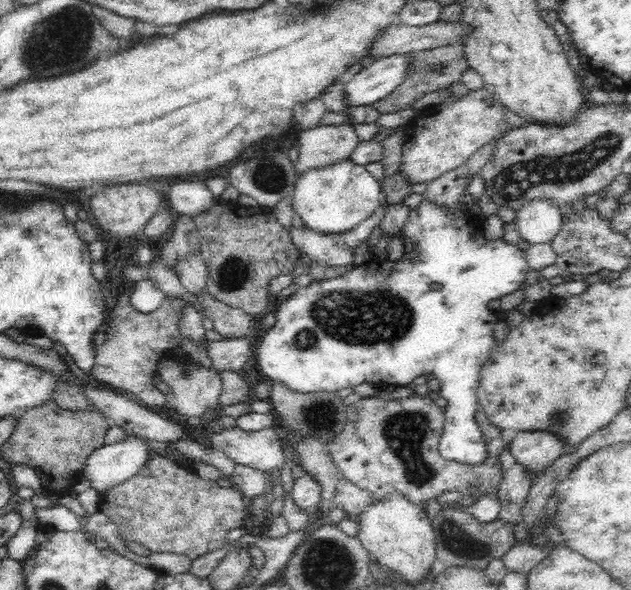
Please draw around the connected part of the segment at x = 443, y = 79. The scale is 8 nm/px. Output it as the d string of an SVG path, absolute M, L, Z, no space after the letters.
M461 44L445 45L436 49L429 49L423 52L414 53L409 63L409 69L401 81L401 85L379 101L371 105L371 110L376 113L384 114L388 112L399 111L399 109L407 109L413 105L417 99L421 99L426 93L431 91L443 91L449 85L461 82L461 75L469 69L464 46Z

